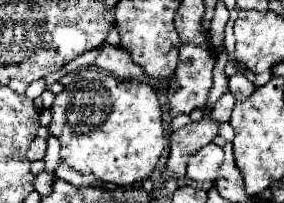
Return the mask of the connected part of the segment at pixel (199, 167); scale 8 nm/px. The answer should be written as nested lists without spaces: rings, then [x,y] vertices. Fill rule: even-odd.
[[[208,143],[196,155],[190,157],[190,161],[188,161],[188,177],[198,181],[198,183],[216,181],[222,161],[224,161],[224,151],[218,145]]]

